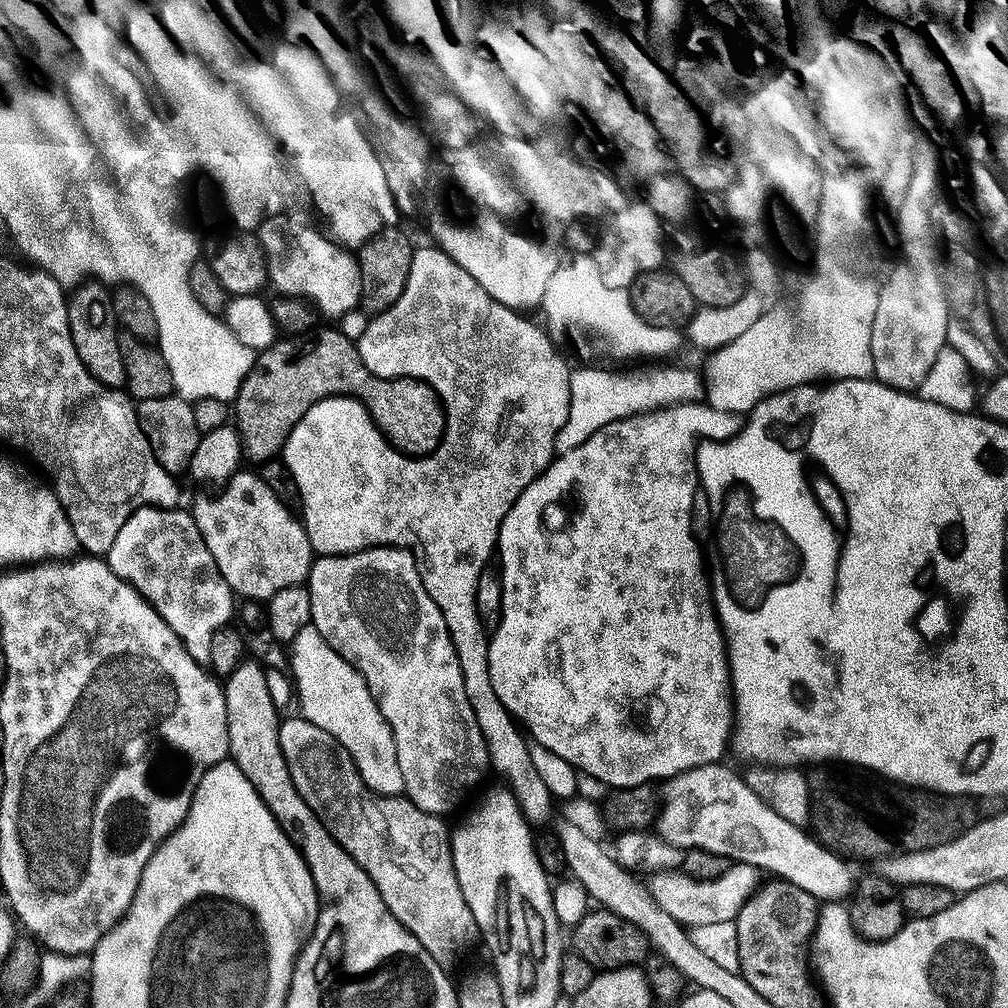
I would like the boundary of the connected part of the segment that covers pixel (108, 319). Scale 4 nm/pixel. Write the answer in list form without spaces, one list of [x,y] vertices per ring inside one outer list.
[[[85,282],[71,289],[67,297],[70,338],[74,342],[74,350],[78,350],[78,358],[82,358],[82,366],[86,366],[97,382],[108,388],[123,389],[124,352],[116,337],[118,328],[108,305],[109,300],[105,285],[99,282]]]

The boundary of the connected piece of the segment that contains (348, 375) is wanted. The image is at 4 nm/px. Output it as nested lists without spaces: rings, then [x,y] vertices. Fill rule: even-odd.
[[[313,326],[300,336],[289,336],[287,338],[277,339],[276,343],[272,344],[269,348],[263,349],[263,351],[257,355],[256,361],[252,364],[252,368],[246,374],[246,378],[240,383],[240,389],[234,401],[234,427],[236,433],[240,435],[241,453],[243,453],[247,459],[249,456],[252,460],[260,460],[259,462],[267,462],[273,459],[273,457],[277,455],[276,451],[278,451],[280,447],[285,447],[285,445],[288,444],[290,430],[294,430],[294,426],[306,414],[306,410],[310,410],[310,406],[314,406],[319,400],[325,400],[328,396],[338,395],[351,398],[353,401],[363,404],[364,409],[372,416],[372,420],[378,426],[378,430],[383,436],[387,437],[388,443],[407,456],[413,458],[427,456],[428,453],[434,451],[441,440],[444,439],[444,405],[440,402],[439,392],[433,390],[425,380],[415,380],[413,376],[379,376],[378,374],[374,374],[362,362],[360,352],[356,348],[355,343],[350,338],[346,338],[345,335],[340,334],[336,326],[330,326],[330,328]]]

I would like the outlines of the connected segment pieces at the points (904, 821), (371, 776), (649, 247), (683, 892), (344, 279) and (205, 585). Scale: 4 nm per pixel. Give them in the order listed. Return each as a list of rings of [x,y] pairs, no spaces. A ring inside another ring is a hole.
[[[824,762],[807,773],[808,810],[816,809],[816,788],[832,792],[836,800],[844,800],[856,816],[864,816],[864,824],[872,832],[880,832],[880,857],[895,856],[897,852],[921,852],[934,846],[954,842],[956,835],[966,834],[978,821],[1001,811],[998,796],[945,796],[939,792],[926,792],[906,784],[897,784],[878,776],[866,768],[843,762]]]
[[[314,627],[298,630],[298,634],[292,639],[290,645],[292,651],[292,676],[296,679],[296,700],[300,703],[299,715],[304,719],[314,722],[314,726],[319,726],[321,730],[326,730],[340,743],[346,751],[352,755],[352,761],[356,764],[364,784],[371,792],[376,792],[380,796],[399,796],[403,793],[404,783],[402,782],[402,770],[398,770],[398,754],[394,746],[394,734],[382,718],[380,707],[370,694],[362,674],[354,666],[350,666],[337,654],[318,634]]]
[[[646,202],[629,203],[628,207],[615,213],[611,220],[612,229],[609,232],[607,229],[594,253],[594,259],[602,274],[602,282],[606,282],[608,288],[627,289],[634,282],[634,278],[638,278],[638,274],[659,268],[665,263],[665,225]]]
[[[729,863],[726,874],[713,880],[695,880],[683,870],[657,872],[647,881],[646,887],[654,902],[678,923],[692,928],[735,921],[738,910],[752,897],[761,883],[761,873],[749,864]]]
[[[281,214],[269,216],[258,225],[260,249],[264,251],[264,265],[268,268],[268,284],[276,287],[280,296],[294,296],[307,302],[319,315],[321,312],[331,318],[340,317],[360,302],[357,257],[319,227],[311,228],[300,220],[303,219]]]
[[[180,506],[139,508],[137,512],[132,512],[130,518],[122,522],[122,530],[118,530],[118,538],[114,538],[114,546],[110,546],[106,559],[110,570],[114,570],[114,574],[118,574],[118,578],[122,578],[134,590],[138,590],[138,594],[142,594],[142,598],[164,619],[166,626],[174,630],[184,649],[195,660],[204,662],[208,658],[214,630],[225,627],[231,621],[228,620],[231,616],[233,619],[234,593],[226,578],[222,578],[214,562],[214,554],[210,554],[191,511],[184,509],[183,512],[182,509]]]

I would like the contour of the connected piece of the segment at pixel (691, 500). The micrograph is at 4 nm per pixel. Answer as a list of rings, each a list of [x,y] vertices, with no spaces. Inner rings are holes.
[[[697,402],[697,403],[695,403],[695,404],[674,404],[674,405],[672,405],[672,407],[671,407],[671,408],[653,408],[653,409],[652,409],[652,411],[650,411],[650,412],[640,412],[640,413],[639,413],[639,414],[638,414],[638,415],[637,415],[637,416],[627,416],[627,417],[626,417],[626,418],[622,418],[622,419],[621,419],[621,420],[615,420],[615,421],[614,421],[614,422],[610,422],[610,423],[609,423],[609,424],[607,424],[607,425],[606,425],[606,426],[602,426],[602,427],[601,427],[601,428],[600,428],[600,429],[599,429],[599,430],[598,430],[598,431],[597,431],[597,432],[595,432],[595,433],[594,433],[594,434],[590,434],[590,438],[586,438],[586,442],[582,442],[582,446],[576,446],[576,452],[572,452],[572,456],[564,456],[564,462],[562,462],[562,466],[568,466],[568,472],[570,472],[570,476],[574,476],[574,478],[576,478],[576,484],[578,484],[578,488],[574,488],[574,490],[572,490],[572,496],[564,496],[564,498],[562,498],[562,500],[554,500],[554,502],[552,502],[552,500],[550,500],[550,502],[548,502],[548,504],[546,504],[546,506],[544,506],[544,510],[542,510],[542,512],[540,512],[540,483],[538,483],[538,481],[537,481],[537,480],[535,480],[535,481],[534,481],[534,482],[530,482],[530,486],[526,486],[526,490],[522,490],[522,494],[521,494],[521,495],[520,495],[520,497],[519,497],[519,498],[518,498],[518,499],[516,499],[516,501],[514,501],[514,502],[513,502],[513,503],[512,503],[512,508],[511,508],[511,510],[509,510],[509,511],[508,511],[508,513],[507,513],[507,514],[506,514],[506,518],[505,518],[505,519],[504,519],[504,521],[503,521],[503,522],[502,522],[502,526],[501,526],[501,527],[500,527],[500,538],[499,538],[499,541],[498,541],[498,560],[499,560],[499,556],[500,556],[500,564],[499,564],[499,563],[498,563],[498,571],[499,571],[499,573],[500,573],[500,585],[501,585],[501,586],[502,586],[502,610],[501,610],[501,611],[500,611],[500,621],[499,621],[499,622],[498,622],[498,626],[497,626],[497,627],[496,627],[496,629],[494,629],[494,631],[493,631],[493,632],[492,632],[492,633],[491,633],[491,636],[490,636],[490,639],[489,639],[489,641],[488,641],[488,665],[489,665],[489,666],[490,666],[490,682],[494,682],[494,694],[498,694],[498,698],[499,698],[499,699],[500,699],[500,701],[501,701],[501,702],[502,702],[502,706],[506,706],[506,710],[507,710],[507,711],[508,711],[508,712],[509,712],[509,713],[510,713],[510,714],[511,714],[511,716],[513,716],[513,717],[514,717],[514,719],[516,719],[516,721],[517,721],[517,722],[519,722],[519,723],[520,723],[520,724],[521,724],[521,725],[522,725],[522,728],[523,728],[523,731],[524,731],[524,732],[525,732],[525,733],[527,733],[527,735],[528,735],[528,736],[529,736],[529,737],[531,737],[531,739],[532,739],[532,740],[533,740],[533,741],[535,741],[535,743],[537,743],[537,744],[541,744],[541,745],[542,745],[542,746],[546,746],[546,750],[550,750],[550,751],[551,751],[551,752],[553,752],[553,753],[554,753],[554,754],[559,754],[559,756],[560,756],[560,757],[562,757],[562,758],[566,758],[566,762],[570,762],[570,763],[571,763],[571,764],[572,764],[572,766],[573,766],[573,768],[575,768],[575,769],[577,769],[577,770],[579,770],[579,771],[582,771],[582,772],[585,772],[585,773],[586,773],[586,774],[594,774],[594,778],[602,778],[602,782],[606,782],[606,783],[607,783],[607,784],[608,784],[608,787],[609,787],[609,789],[612,789],[612,790],[619,790],[619,789],[621,789],[621,788],[633,788],[633,787],[634,787],[634,786],[638,786],[638,785],[639,785],[639,784],[652,784],[652,783],[653,783],[653,782],[663,782],[663,781],[665,781],[665,780],[667,780],[667,779],[668,779],[668,777],[670,777],[670,776],[677,776],[677,774],[679,774],[679,773],[680,773],[680,772],[685,772],[685,771],[686,771],[686,770],[690,770],[690,769],[691,769],[691,768],[697,768],[697,767],[698,767],[698,766],[702,766],[702,765],[703,765],[703,764],[715,764],[715,763],[717,763],[717,761],[719,761],[719,760],[720,760],[720,759],[721,759],[721,757],[723,757],[723,756],[720,756],[720,755],[722,755],[722,754],[723,754],[723,752],[726,752],[726,749],[727,749],[727,748],[728,748],[728,747],[729,747],[729,744],[730,744],[730,741],[731,741],[731,738],[732,738],[732,726],[733,726],[733,723],[734,723],[734,701],[733,701],[733,699],[732,699],[732,694],[731,694],[731,691],[730,691],[730,677],[729,677],[729,674],[728,674],[728,650],[727,650],[727,647],[726,647],[726,641],[725,641],[725,639],[724,639],[724,629],[723,629],[723,628],[721,628],[721,626],[720,626],[720,621],[719,621],[719,620],[717,620],[717,619],[716,619],[716,609],[715,609],[715,607],[714,607],[714,592],[711,592],[711,590],[710,590],[710,589],[708,589],[708,583],[709,583],[709,582],[710,582],[710,576],[709,576],[709,573],[708,573],[708,572],[707,572],[707,571],[705,571],[705,572],[703,572],[703,573],[702,573],[702,575],[700,575],[700,576],[692,576],[692,574],[690,574],[690,572],[698,572],[698,566],[706,566],[706,556],[704,556],[704,555],[703,555],[703,554],[702,554],[702,553],[700,553],[700,544],[699,544],[699,542],[698,542],[698,541],[696,541],[696,536],[695,536],[695,534],[694,534],[694,533],[692,533],[692,511],[694,511],[694,510],[695,510],[695,508],[696,508],[696,492],[697,492],[697,496],[698,496],[698,489],[699,489],[699,488],[700,488],[700,475],[699,475],[699,474],[698,474],[698,450],[699,450],[699,447],[700,447],[700,446],[702,446],[702,445],[703,445],[703,444],[704,444],[704,445],[705,445],[705,444],[707,444],[707,443],[713,443],[713,442],[726,442],[726,441],[727,441],[727,440],[728,440],[728,439],[730,439],[730,437],[732,437],[732,436],[733,436],[733,434],[734,434],[734,427],[733,427],[733,428],[732,428],[732,422],[734,422],[734,416],[733,416],[733,415],[732,415],[732,414],[730,414],[730,413],[723,413],[723,412],[722,412],[722,410],[716,410],[716,409],[712,409],[712,408],[711,408],[711,407],[710,407],[710,405],[709,405],[709,404],[708,404],[708,403],[707,403],[707,402]],[[606,490],[608,490],[608,522],[592,522],[592,524],[590,524],[590,526],[592,526],[592,528],[590,528],[590,530],[588,530],[588,532],[586,532],[586,528],[582,528],[582,526],[586,526],[586,522],[582,522],[582,504],[586,504],[586,498],[594,498],[594,500],[600,500],[600,498],[602,498],[602,500],[604,500],[604,498],[606,498]],[[556,516],[560,516],[560,524],[552,524],[552,520],[556,520]],[[552,528],[556,528],[556,536],[548,536],[548,532],[552,532]],[[656,572],[666,572],[666,574],[674,574],[674,576],[640,576],[640,574],[656,574]]]

